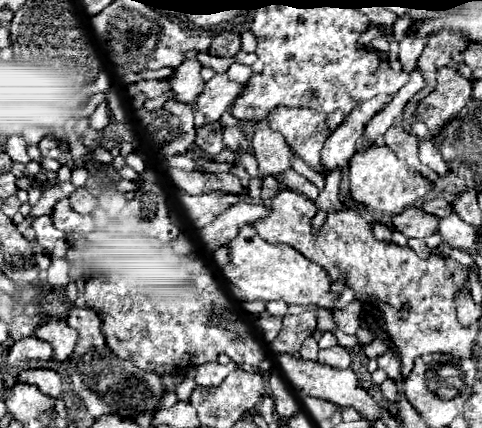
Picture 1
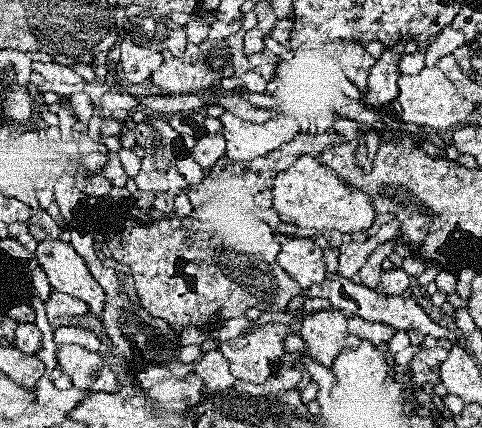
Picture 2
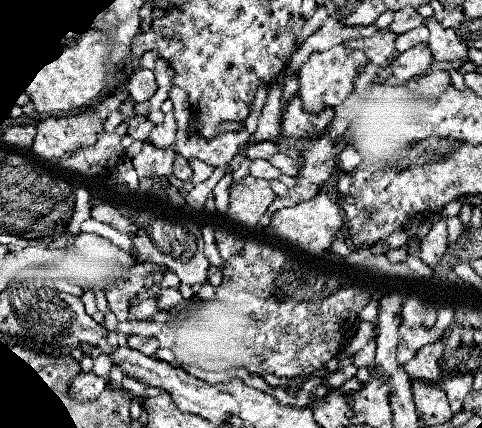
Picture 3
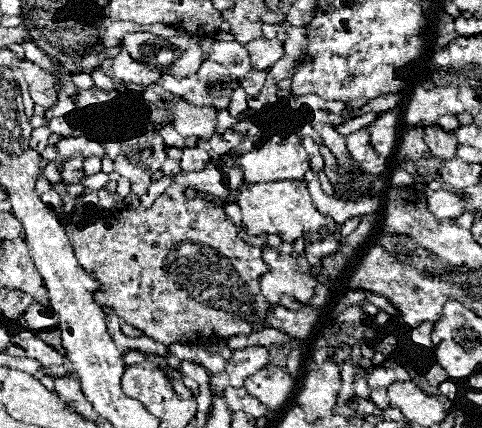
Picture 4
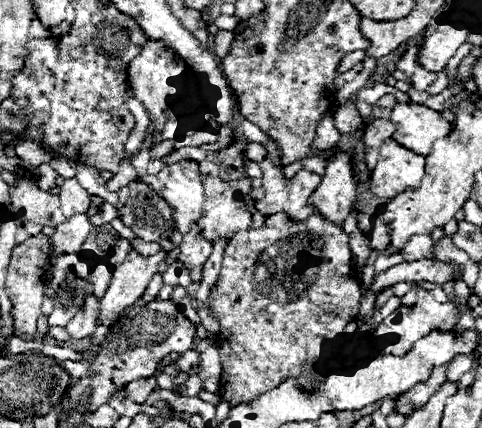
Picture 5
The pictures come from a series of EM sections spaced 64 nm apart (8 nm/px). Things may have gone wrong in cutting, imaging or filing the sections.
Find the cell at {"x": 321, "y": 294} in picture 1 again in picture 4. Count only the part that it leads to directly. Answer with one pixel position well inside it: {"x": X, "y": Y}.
{"x": 282, "y": 208}

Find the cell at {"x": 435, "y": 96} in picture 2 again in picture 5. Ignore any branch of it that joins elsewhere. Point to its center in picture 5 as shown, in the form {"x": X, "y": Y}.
{"x": 156, "y": 78}

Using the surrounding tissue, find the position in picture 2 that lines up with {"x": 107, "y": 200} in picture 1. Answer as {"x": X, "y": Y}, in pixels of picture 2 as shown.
{"x": 125, "y": 162}

